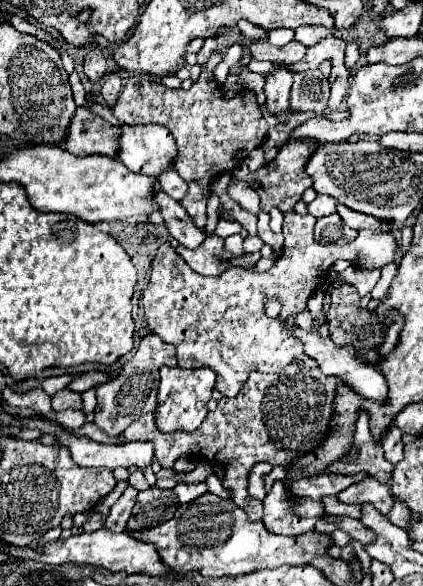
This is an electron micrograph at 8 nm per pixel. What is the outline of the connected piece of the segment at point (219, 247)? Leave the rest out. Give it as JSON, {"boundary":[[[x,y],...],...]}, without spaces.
{"boundary":[[[216,234],[208,236],[198,248],[188,250],[184,246],[178,246],[176,252],[188,262],[188,266],[192,266],[192,270],[206,274],[206,276],[218,276],[224,270],[228,270],[232,266],[232,260],[252,260],[250,258],[232,258],[226,250],[224,250],[224,240]]]}

